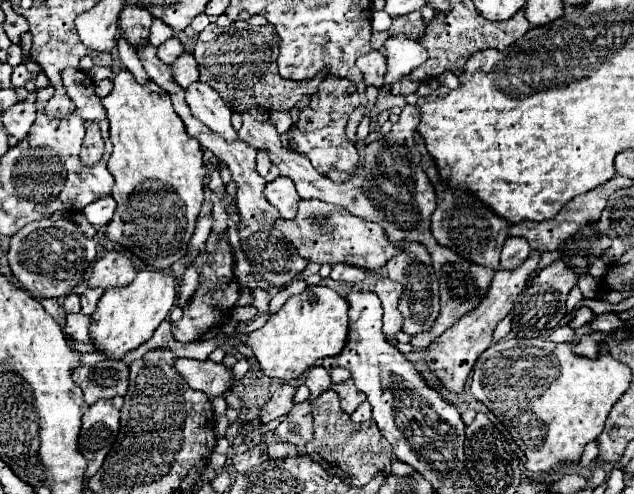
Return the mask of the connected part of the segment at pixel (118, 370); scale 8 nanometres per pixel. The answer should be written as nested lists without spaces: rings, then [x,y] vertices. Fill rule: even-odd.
[[[103,360],[97,364],[79,364],[73,368],[73,382],[83,390],[85,402],[95,404],[101,398],[125,396],[129,368],[125,362]]]

